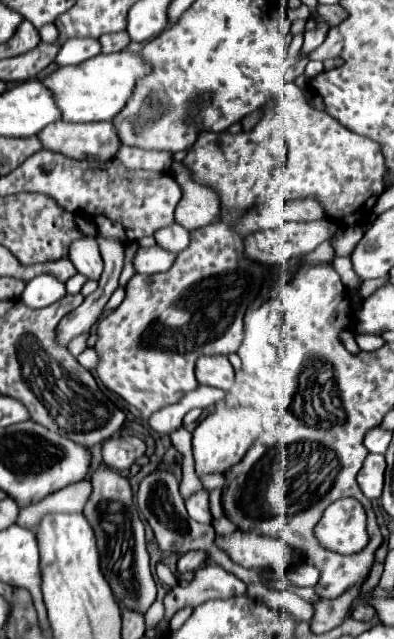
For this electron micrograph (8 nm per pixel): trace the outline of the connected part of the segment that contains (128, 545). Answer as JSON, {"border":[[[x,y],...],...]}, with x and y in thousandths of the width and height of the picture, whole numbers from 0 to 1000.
{"border":[[[266,726],[246,729],[231,742],[236,770],[211,795],[221,817],[231,820],[251,858],[251,879],[256,895],[282,914],[287,933],[307,939],[307,945],[338,958],[368,961],[378,948],[393,942],[398,920],[393,908],[378,892],[378,867],[368,854],[368,826],[363,817],[338,792],[338,770],[332,757],[317,745],[297,742],[292,736],[272,732]]]}

